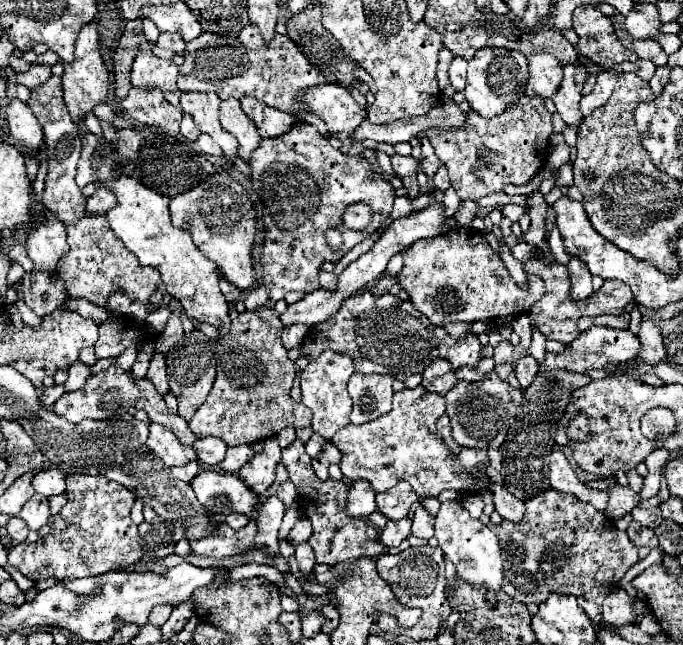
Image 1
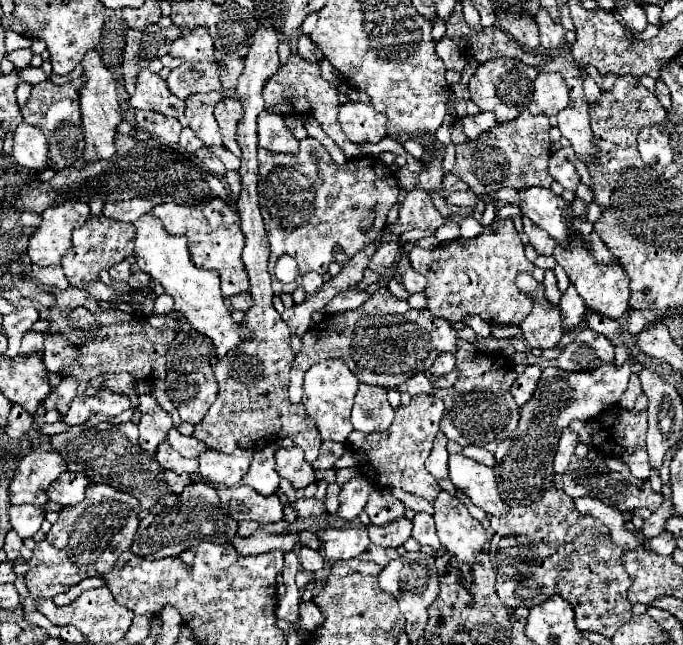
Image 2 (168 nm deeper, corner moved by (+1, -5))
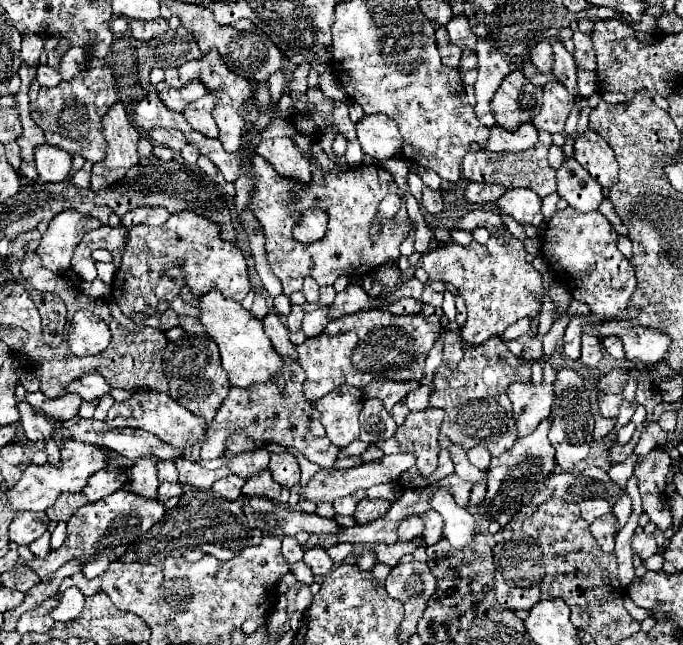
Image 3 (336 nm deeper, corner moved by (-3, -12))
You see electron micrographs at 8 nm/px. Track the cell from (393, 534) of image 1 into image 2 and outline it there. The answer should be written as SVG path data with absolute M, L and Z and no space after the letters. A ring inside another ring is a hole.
M401 517L385 527L369 525L369 539L379 547L401 547L411 537L411 521Z

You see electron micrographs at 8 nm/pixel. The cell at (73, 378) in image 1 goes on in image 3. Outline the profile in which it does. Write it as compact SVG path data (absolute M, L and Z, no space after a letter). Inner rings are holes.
M18 382L17 383L17 400L19 402L29 402L31 406L39 408L45 412L45 416L55 416L61 420L69 420L75 418L81 406L79 396L75 394L67 394L67 396L59 396L59 398L45 398L43 392L25 392L25 388Z

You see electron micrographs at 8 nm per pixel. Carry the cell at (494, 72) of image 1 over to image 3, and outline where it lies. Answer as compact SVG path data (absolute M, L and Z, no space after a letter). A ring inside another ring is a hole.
M511 72L493 96L493 112L505 130L515 130L539 112L543 88L531 84L523 72Z

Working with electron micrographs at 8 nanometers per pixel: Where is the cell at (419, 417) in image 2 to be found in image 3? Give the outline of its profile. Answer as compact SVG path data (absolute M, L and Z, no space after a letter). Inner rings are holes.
M421 410L421 412L409 412L405 422L397 426L397 432L393 438L379 444L379 448L385 454L395 452L415 452L417 454L417 468L421 476L431 476L437 468L437 456L439 456L439 424L443 420L443 410Z

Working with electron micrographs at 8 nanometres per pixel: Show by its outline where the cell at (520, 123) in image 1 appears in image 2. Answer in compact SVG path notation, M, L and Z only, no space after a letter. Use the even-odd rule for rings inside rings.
M523 111L509 123L501 123L477 137L475 141L465 141L457 145L455 167L451 173L461 179L469 191L475 195L487 195L489 191L501 187L527 189L527 187L549 187L553 177L547 173L547 159L551 155L549 143L549 117L547 115L531 115Z

